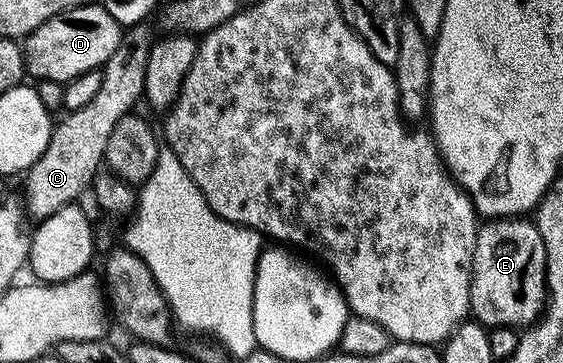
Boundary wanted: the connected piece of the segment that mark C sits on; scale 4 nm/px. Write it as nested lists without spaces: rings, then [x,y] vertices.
[[[137,21],[124,28],[115,53],[111,53],[111,57],[104,67],[100,68],[101,80],[95,97],[91,97],[91,101],[87,101],[87,105],[83,105],[83,109],[75,109],[62,114],[62,119],[58,118],[54,122],[51,141],[47,141],[47,149],[43,149],[43,157],[39,157],[39,161],[35,161],[35,165],[31,165],[29,170],[24,172],[25,195],[23,194],[23,199],[27,204],[28,214],[32,218],[34,215],[34,220],[46,219],[59,213],[59,209],[76,204],[80,200],[77,198],[84,191],[86,194],[92,188],[93,177],[102,166],[107,141],[111,141],[111,132],[114,131],[115,125],[119,125],[121,118],[136,108],[133,106],[137,102],[142,102],[145,94],[145,78],[147,77],[147,57],[155,42],[154,28],[152,26],[149,28],[147,24],[148,22],[145,21]]]

